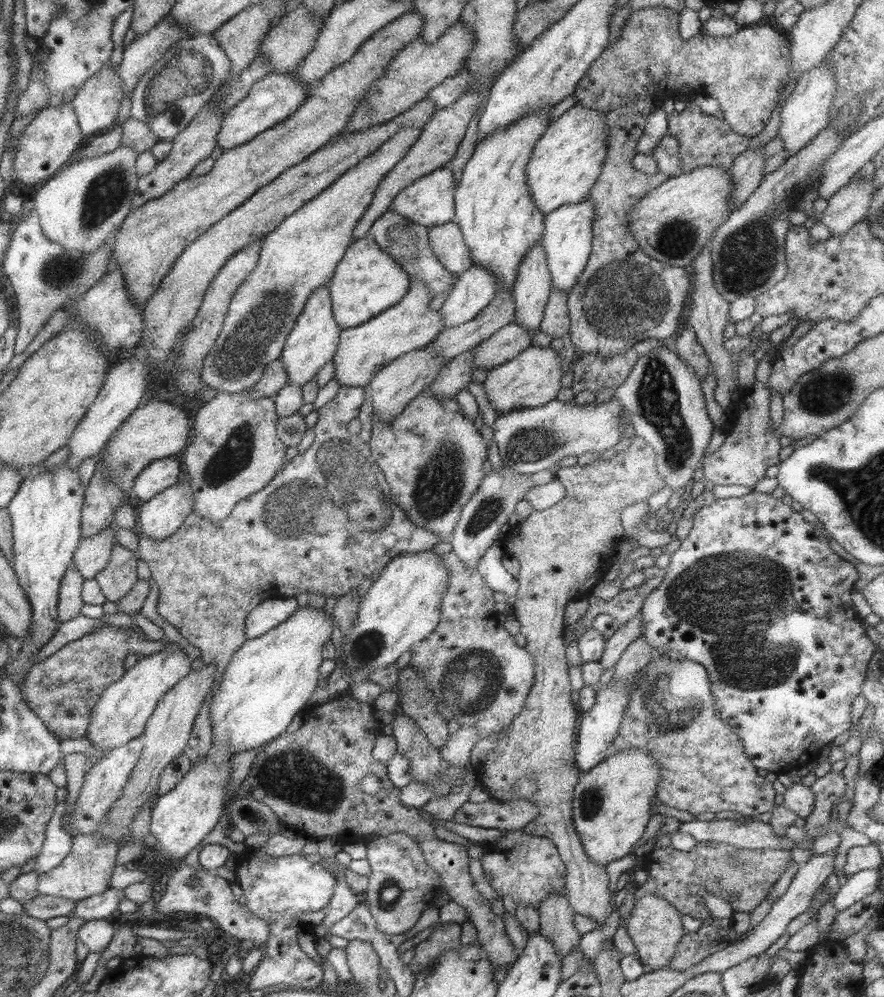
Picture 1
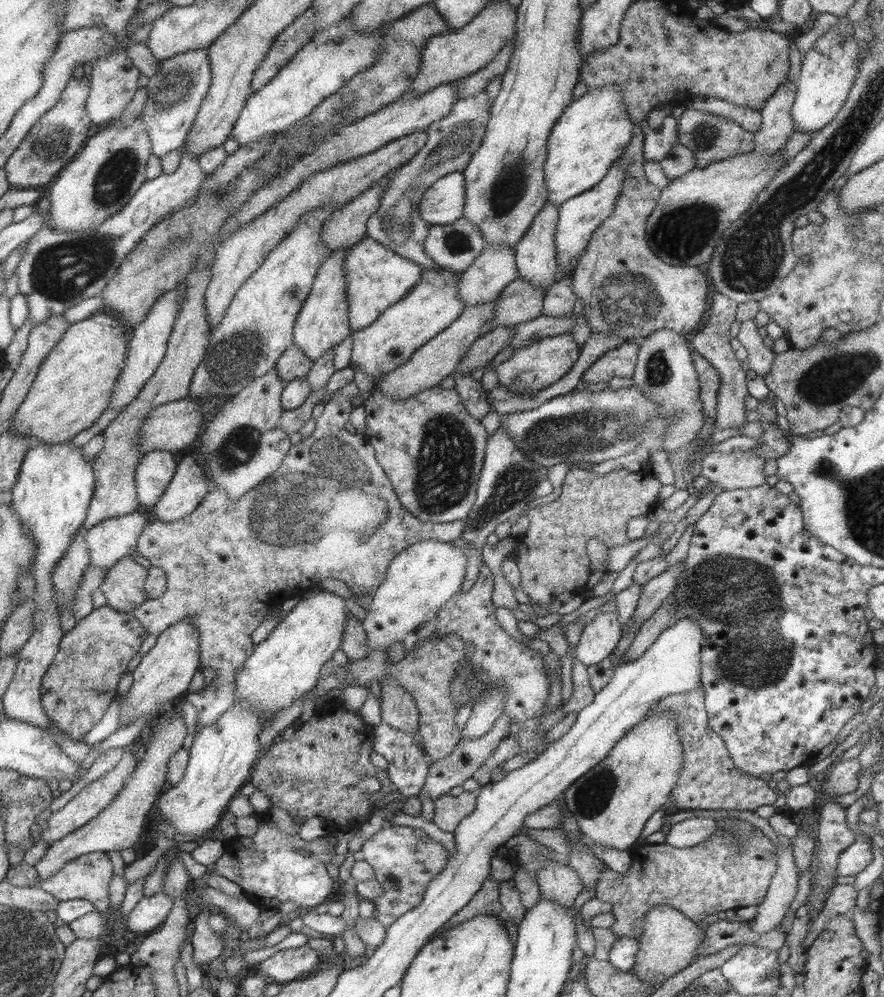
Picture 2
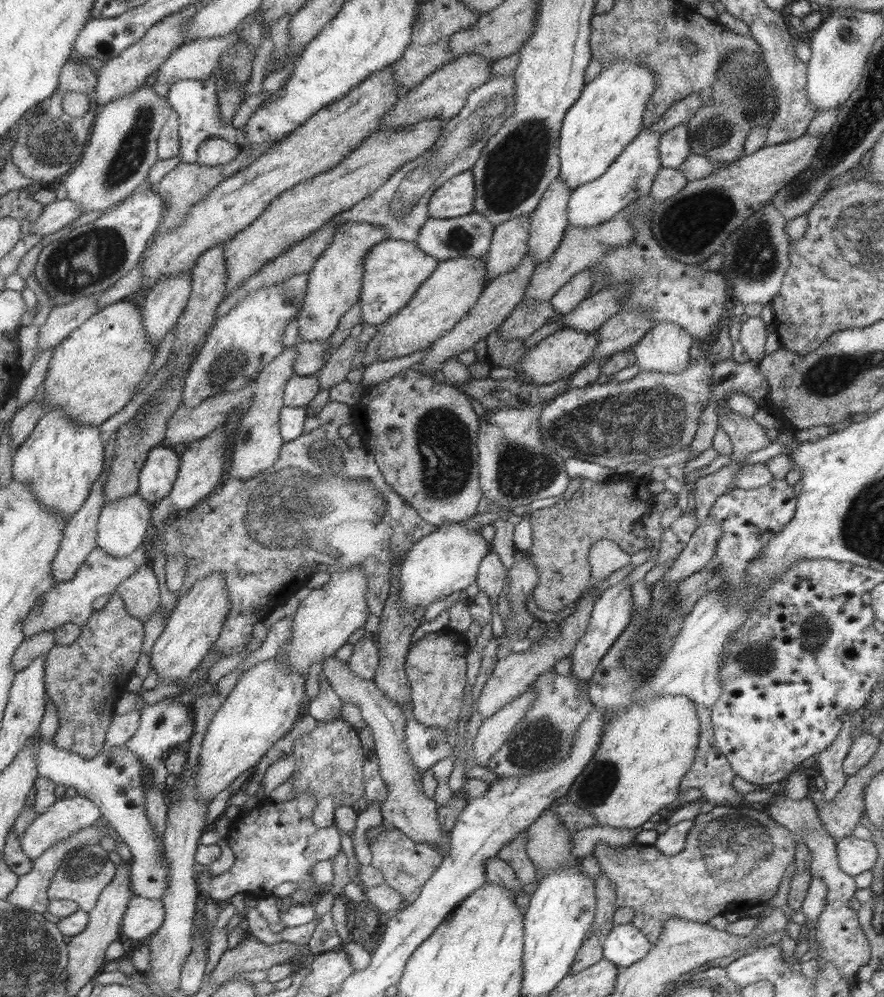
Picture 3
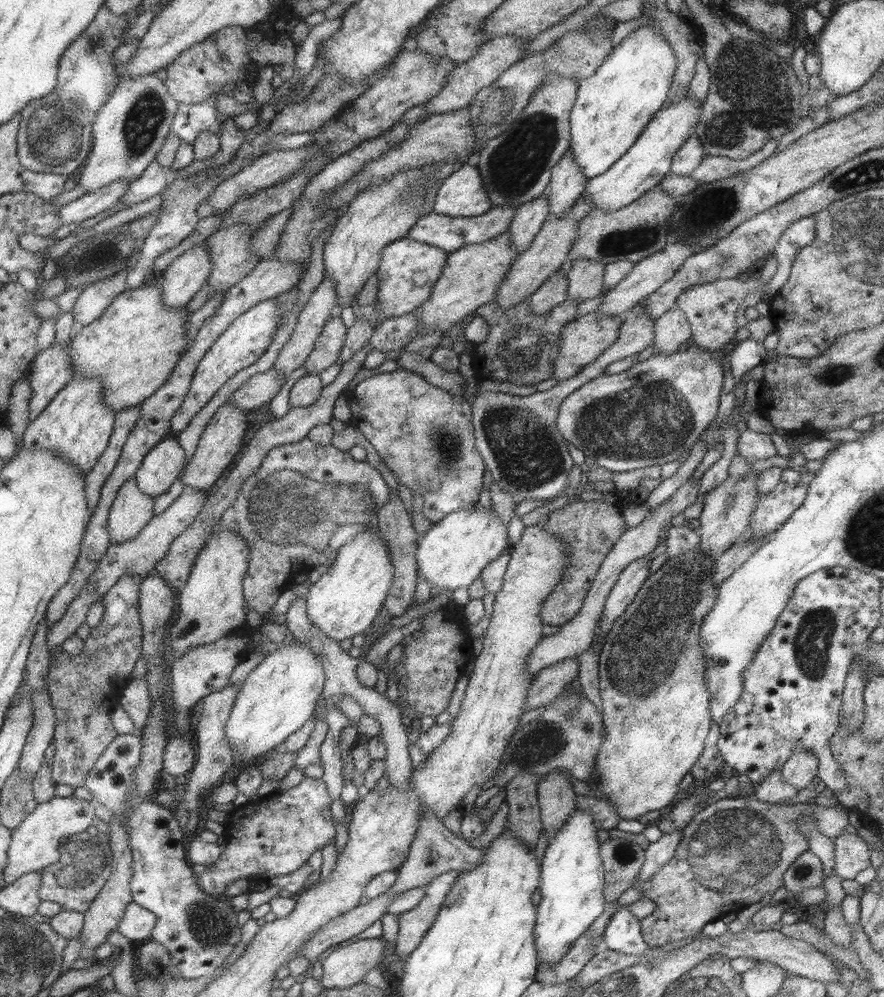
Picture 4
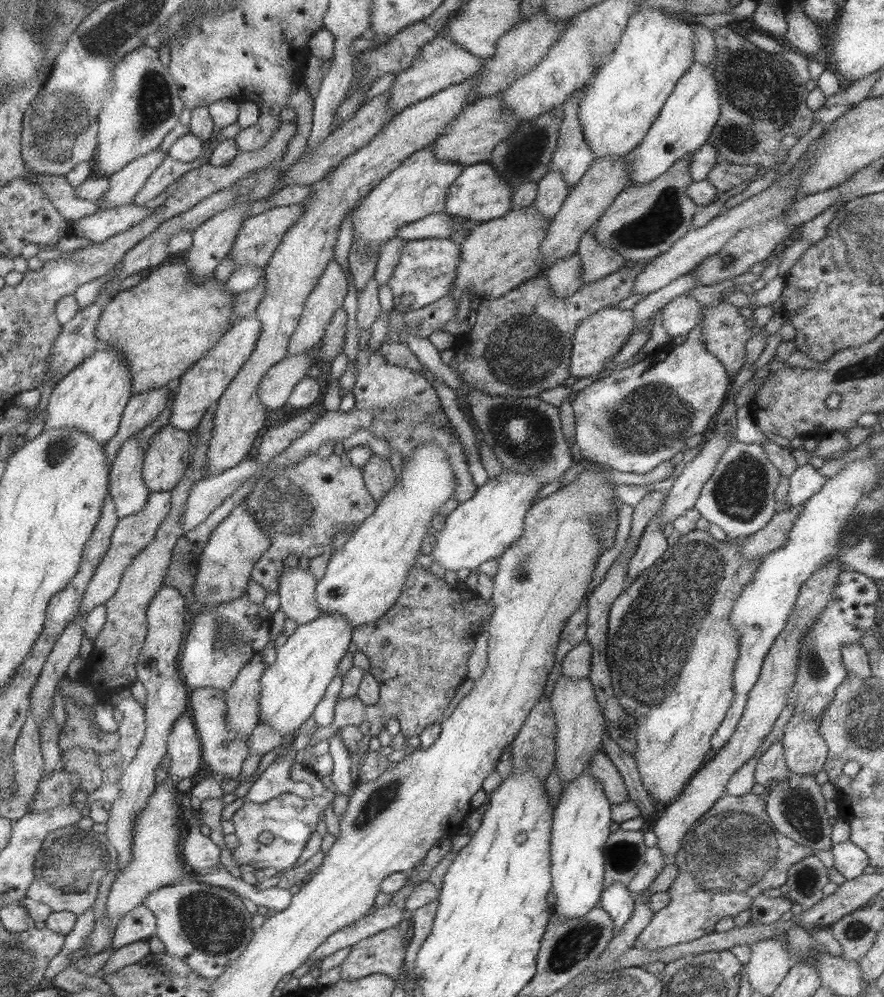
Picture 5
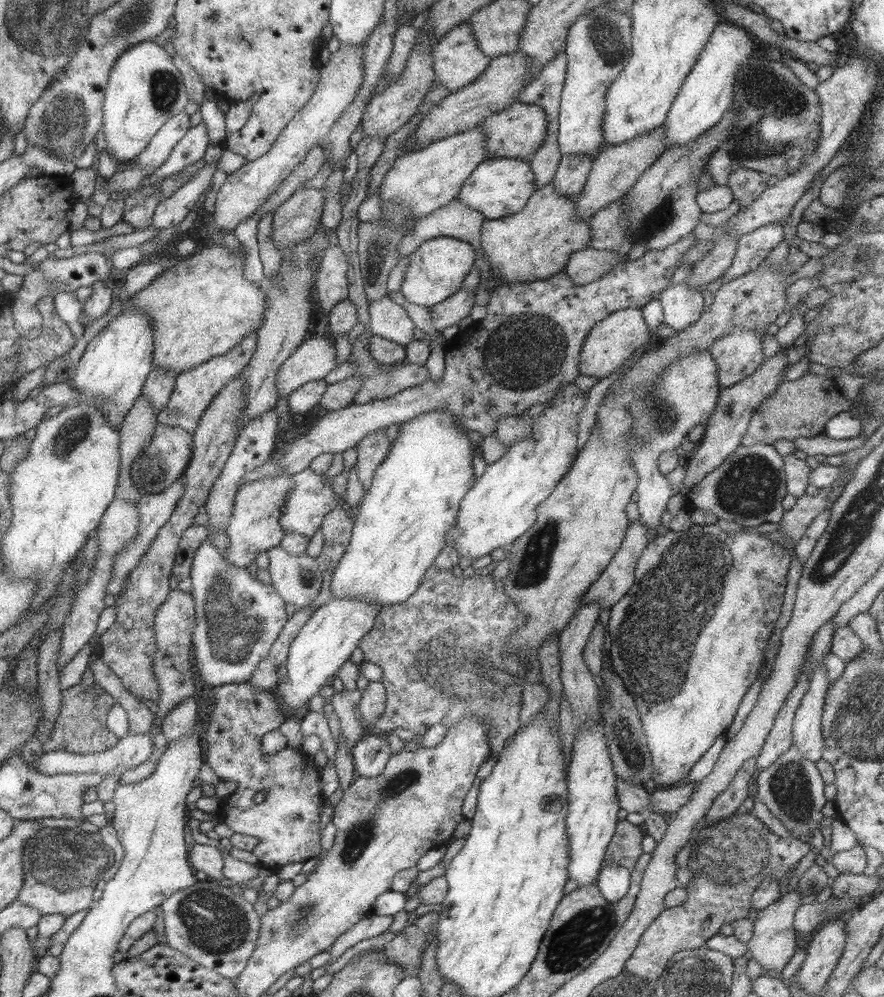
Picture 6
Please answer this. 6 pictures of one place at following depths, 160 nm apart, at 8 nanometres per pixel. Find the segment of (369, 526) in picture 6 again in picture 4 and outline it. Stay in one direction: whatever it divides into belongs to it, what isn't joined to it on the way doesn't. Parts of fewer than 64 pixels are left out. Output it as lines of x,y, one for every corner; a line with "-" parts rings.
375,529
361,532
361,536
353,536
353,540
338,548
334,561
309,586
304,598
310,622
337,642
362,634
384,606
385,597
391,588
393,565
390,564
389,551

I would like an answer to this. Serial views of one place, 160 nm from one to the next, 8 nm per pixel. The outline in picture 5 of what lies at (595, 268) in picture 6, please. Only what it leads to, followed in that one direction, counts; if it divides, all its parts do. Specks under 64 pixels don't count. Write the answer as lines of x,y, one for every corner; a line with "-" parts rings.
575,253
557,260
555,264
551,264
547,268
544,272
545,280
551,288
553,298
571,296
582,286
581,280
579,280
579,276
581,276
579,269
581,269
581,264

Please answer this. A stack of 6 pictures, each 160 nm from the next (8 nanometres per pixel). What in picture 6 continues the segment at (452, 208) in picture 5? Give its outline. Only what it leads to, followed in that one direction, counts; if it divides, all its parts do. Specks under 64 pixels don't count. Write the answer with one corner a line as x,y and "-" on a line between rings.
487,157
473,169
461,185
458,198
465,206
478,210
486,219
500,219
519,212
536,189
530,161
521,158

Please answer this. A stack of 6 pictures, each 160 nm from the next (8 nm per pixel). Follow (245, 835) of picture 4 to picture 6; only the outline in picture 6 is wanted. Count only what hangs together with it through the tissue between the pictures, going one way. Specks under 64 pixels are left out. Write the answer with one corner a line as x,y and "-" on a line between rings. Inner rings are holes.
249,683
223,684
221,686
215,686
209,690
209,702
207,702
207,704
209,704
209,712
207,712
207,716
209,716
209,719
207,720
207,731
205,731
201,737
201,741
205,742
205,764
211,768
220,781
234,782
235,785
237,785
237,788
235,788
235,791
233,791
231,795
227,796
227,798
220,799
217,815
221,818
221,823
225,824
225,826
230,828
233,832
247,834
247,836
255,836
255,838
259,840
259,842
257,842
253,847
251,854
254,854
257,857
259,866
270,871
271,874
275,874
276,871
281,869
281,867
287,863
297,862
302,864
309,858
318,859
318,857
323,853
323,850
319,845
319,804
321,804
321,801
324,801
319,788
320,770
314,763
312,763
311,759
305,758
298,750
291,749
290,747
283,748
282,750
279,750
279,752
275,752
275,754
263,754
263,752
261,752
261,737
263,737
263,734
279,728
279,725
288,716
279,704
278,698
274,695
273,690
259,690
258,688
251,686
-
259,791
265,792
265,798
263,798
263,802
259,802
259,804
257,804
253,801
253,795
255,795
255,792

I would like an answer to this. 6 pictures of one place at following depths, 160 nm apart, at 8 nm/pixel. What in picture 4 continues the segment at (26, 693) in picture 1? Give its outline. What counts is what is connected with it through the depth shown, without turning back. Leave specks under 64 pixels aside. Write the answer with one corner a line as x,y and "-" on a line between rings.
121,575
116,583
100,599
104,608
101,622
90,629
81,652
71,655
61,650
49,657
48,695
56,718
52,742
55,744
55,755
51,766
51,779
55,784
69,785
72,788
83,787
83,781
89,770
93,770
105,748
113,741
116,733
110,721
112,706
117,705
122,688
130,681
130,672
140,657
142,643
142,624
138,611
138,586
143,575

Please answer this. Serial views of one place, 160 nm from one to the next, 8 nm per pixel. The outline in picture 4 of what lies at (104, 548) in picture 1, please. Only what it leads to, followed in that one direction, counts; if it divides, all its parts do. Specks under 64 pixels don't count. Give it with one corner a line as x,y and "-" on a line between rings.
127,479
111,503
107,517
110,544
135,538
153,516
154,497
139,490
136,480

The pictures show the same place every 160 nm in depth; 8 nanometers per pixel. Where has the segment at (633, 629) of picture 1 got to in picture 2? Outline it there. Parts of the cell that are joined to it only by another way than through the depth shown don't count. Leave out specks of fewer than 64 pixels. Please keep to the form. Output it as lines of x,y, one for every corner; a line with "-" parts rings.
675,562
667,570
657,576
650,578
648,582
641,587
640,597
638,598
636,609
634,610
634,621
639,626
646,621
660,605
667,601
673,592
676,580
681,572
684,571
684,562

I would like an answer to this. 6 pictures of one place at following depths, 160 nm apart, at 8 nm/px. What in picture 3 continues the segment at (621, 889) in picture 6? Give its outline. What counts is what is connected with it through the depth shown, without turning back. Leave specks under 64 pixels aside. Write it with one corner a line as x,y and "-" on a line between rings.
631,923
611,927
606,939
601,943
603,959
609,960
620,970
641,960
652,947
645,935

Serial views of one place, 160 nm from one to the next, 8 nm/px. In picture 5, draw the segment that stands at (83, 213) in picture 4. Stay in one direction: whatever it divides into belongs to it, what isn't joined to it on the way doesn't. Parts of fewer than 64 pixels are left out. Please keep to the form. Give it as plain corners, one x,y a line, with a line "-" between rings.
157,146
152,151
138,156
137,159
128,162
123,168
110,174
108,176
109,188
99,200
94,201
98,210
103,205
114,208
121,206
121,204
132,204
132,196
141,188
147,177
158,167
158,164
161,164
165,155
166,153

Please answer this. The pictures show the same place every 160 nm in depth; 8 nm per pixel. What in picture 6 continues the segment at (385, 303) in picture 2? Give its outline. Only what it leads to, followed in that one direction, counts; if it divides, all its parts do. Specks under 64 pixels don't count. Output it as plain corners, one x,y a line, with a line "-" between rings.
438,236
422,242
415,252
409,254
409,265
405,269
399,292
401,296
417,306
431,307
453,295
468,272
474,268
475,249
468,242
452,236

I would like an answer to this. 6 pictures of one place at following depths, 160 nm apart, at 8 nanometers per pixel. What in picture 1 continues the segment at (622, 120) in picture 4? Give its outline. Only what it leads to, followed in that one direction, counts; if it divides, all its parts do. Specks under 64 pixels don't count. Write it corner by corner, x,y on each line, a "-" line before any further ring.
578,103
548,123
525,167
528,191
541,212
546,215
561,204
575,204
586,198
599,176
606,155
606,140
604,112

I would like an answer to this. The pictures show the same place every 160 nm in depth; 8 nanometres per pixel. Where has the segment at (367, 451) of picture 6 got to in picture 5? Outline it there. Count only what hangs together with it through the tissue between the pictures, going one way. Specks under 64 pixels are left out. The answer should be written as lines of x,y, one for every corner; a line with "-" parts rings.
371,453
362,468
362,479
368,493
377,502
390,489
396,474
393,474
388,459

